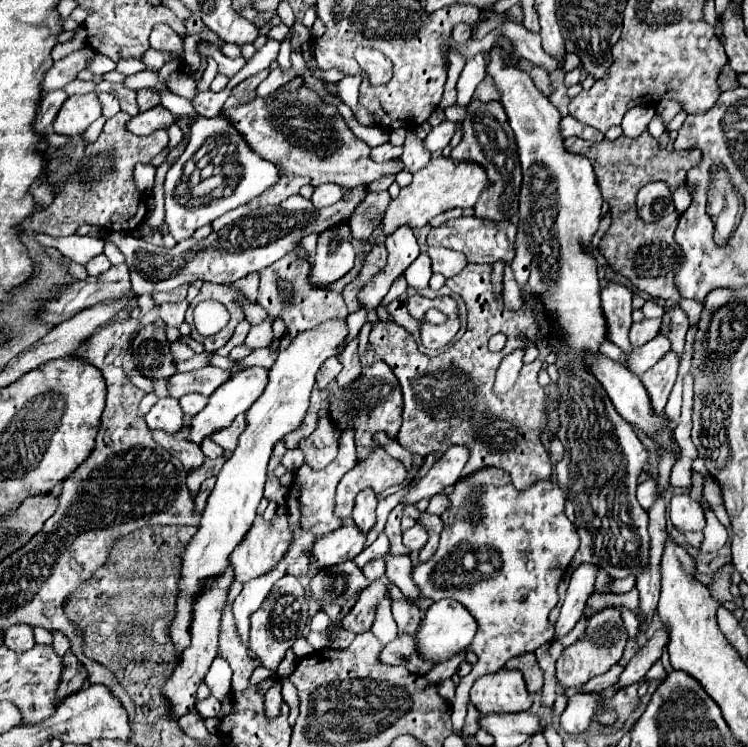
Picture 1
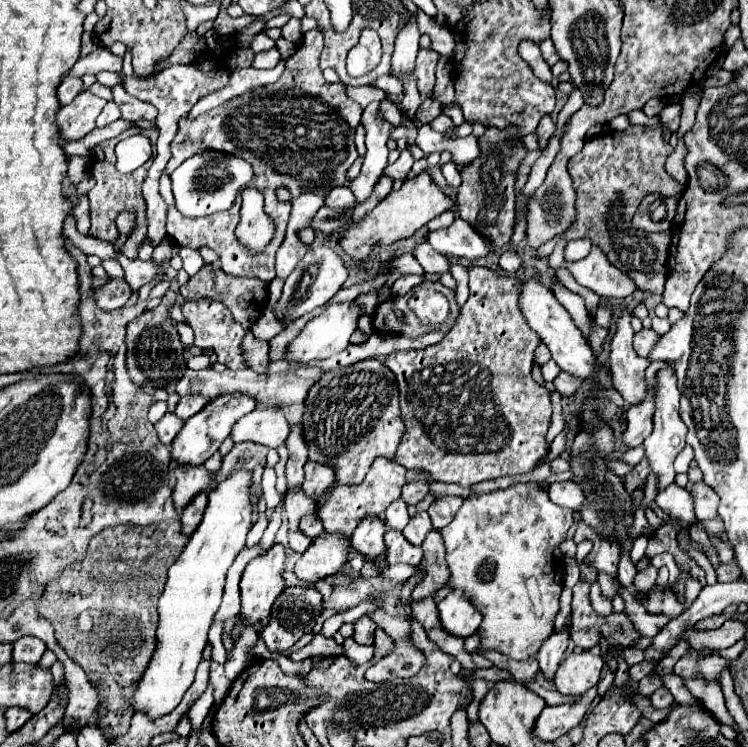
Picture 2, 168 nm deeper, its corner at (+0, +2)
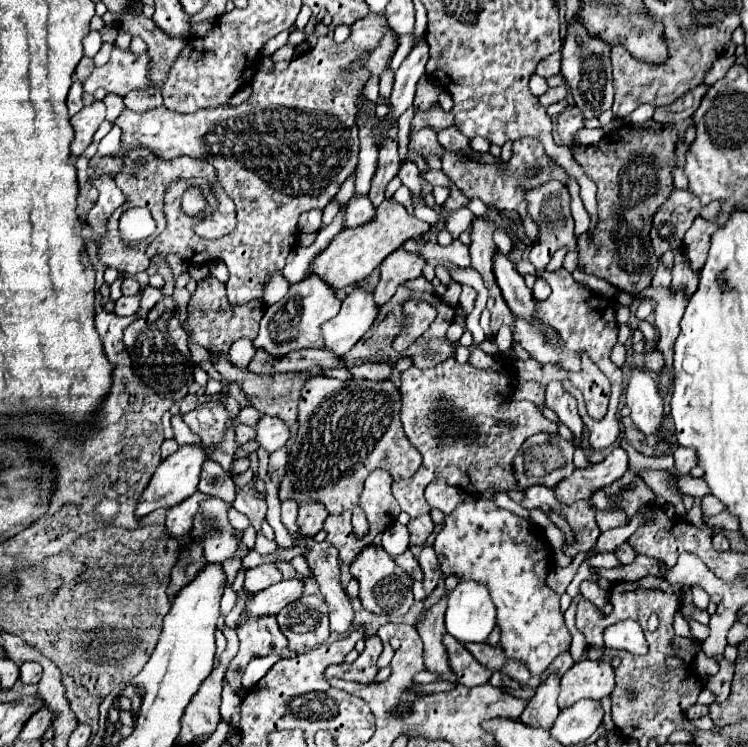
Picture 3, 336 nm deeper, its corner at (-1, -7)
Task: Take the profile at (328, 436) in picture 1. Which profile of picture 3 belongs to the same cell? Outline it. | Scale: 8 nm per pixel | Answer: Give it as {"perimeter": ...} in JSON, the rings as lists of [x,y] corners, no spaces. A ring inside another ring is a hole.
{"perimeter":[[[313,502],[313,504],[301,506],[299,514],[297,514],[299,536],[301,538],[313,538],[317,532],[323,530],[323,520],[325,518],[327,518],[327,510],[323,508],[323,504]]]}

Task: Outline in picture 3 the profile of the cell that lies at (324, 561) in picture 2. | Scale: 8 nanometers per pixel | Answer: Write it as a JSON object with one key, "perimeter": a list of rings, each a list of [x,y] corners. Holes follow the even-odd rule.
{"perimeter":[[[297,578],[281,580],[279,584],[273,584],[253,596],[253,600],[247,604],[247,616],[249,618],[261,618],[261,616],[275,616],[281,608],[285,608],[289,602],[297,600],[303,592],[303,582]]]}

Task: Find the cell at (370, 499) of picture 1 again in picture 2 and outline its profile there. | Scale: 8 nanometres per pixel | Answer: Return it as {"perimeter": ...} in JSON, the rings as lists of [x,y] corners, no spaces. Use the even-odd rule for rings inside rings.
{"perimeter":[[[366,515],[366,519],[362,519],[362,523],[356,527],[352,535],[352,547],[370,559],[380,559],[380,569],[386,565],[384,533],[384,523],[376,515]]]}

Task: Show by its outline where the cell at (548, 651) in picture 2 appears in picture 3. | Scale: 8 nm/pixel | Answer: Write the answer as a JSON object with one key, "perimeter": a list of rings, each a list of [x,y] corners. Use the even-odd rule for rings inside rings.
{"perimeter":[[[551,674],[549,680],[539,684],[537,694],[529,700],[529,706],[521,714],[519,720],[527,726],[539,726],[539,728],[551,728],[551,724],[557,720],[559,706],[557,706],[557,696],[559,696],[559,676]]]}

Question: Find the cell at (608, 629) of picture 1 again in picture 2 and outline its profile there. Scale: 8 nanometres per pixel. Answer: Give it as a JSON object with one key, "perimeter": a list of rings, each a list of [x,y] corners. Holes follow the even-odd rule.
{"perimeter":[[[590,651],[572,653],[562,659],[554,685],[562,695],[582,695],[600,681],[604,659],[592,655]]]}

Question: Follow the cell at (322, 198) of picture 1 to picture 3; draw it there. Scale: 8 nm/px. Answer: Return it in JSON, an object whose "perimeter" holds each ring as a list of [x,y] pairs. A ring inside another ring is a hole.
{"perimeter":[[[367,196],[349,200],[347,210],[345,210],[345,220],[347,220],[349,228],[369,224],[373,218],[375,218],[375,206],[371,204],[371,200]]]}

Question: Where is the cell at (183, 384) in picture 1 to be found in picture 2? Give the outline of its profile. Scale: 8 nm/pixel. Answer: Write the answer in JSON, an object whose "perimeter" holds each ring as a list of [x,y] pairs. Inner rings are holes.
{"perimeter":[[[300,367],[300,369],[290,369],[284,373],[270,373],[262,375],[252,369],[238,369],[230,371],[226,369],[224,373],[216,373],[212,369],[200,369],[200,371],[186,371],[184,377],[176,383],[176,393],[178,395],[204,395],[208,399],[214,399],[222,393],[246,393],[258,399],[258,403],[266,407],[286,407],[290,403],[302,403],[310,391],[310,387],[318,381],[318,375],[322,375],[322,369],[318,367]]]}

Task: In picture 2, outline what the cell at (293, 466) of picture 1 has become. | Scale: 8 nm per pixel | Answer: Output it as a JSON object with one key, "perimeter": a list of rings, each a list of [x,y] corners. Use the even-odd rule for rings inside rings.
{"perimeter":[[[258,407],[246,417],[242,417],[240,421],[236,421],[236,425],[232,427],[230,439],[234,443],[256,441],[272,449],[278,449],[280,445],[284,445],[288,433],[290,433],[290,423],[284,419],[282,409],[260,409]]]}

